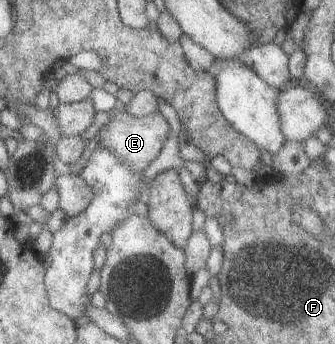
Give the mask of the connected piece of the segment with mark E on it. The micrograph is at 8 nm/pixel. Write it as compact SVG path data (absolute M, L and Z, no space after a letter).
M114 109L108 112L108 122L102 125L101 129L96 133L98 136L98 144L108 151L112 151L122 165L126 165L132 171L142 172L143 169L158 155L162 149L166 135L170 128L166 119L155 109L152 113L144 115L144 117L132 117L125 111L116 112Z

